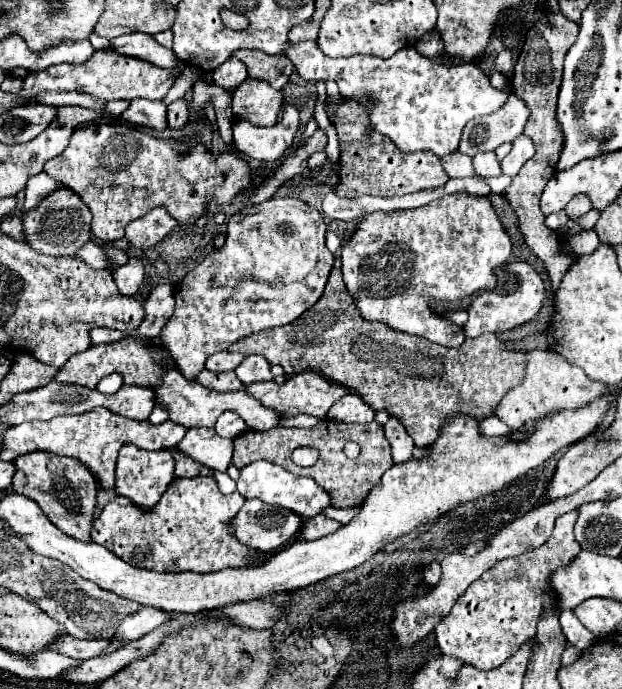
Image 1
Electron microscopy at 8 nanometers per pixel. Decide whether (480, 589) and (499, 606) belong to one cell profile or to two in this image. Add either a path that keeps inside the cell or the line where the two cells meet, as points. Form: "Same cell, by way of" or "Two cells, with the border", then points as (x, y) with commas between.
Same cell, by way of (500, 603)

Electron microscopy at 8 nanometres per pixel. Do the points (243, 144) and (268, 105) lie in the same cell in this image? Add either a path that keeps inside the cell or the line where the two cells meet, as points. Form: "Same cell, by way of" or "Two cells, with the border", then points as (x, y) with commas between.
Two cells, with the border (237, 118), (245, 119), (258, 127), (272, 127), (272, 125), (278, 122), (283, 106), (287, 102)

